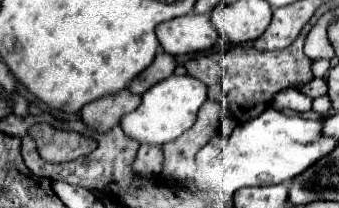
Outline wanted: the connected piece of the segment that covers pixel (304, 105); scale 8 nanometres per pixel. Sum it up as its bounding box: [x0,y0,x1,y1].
[273,87,313,113]

